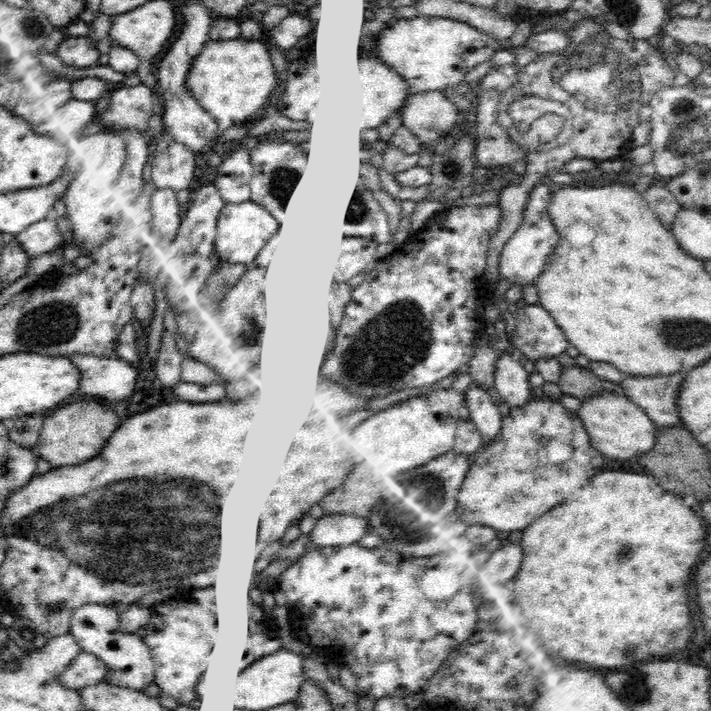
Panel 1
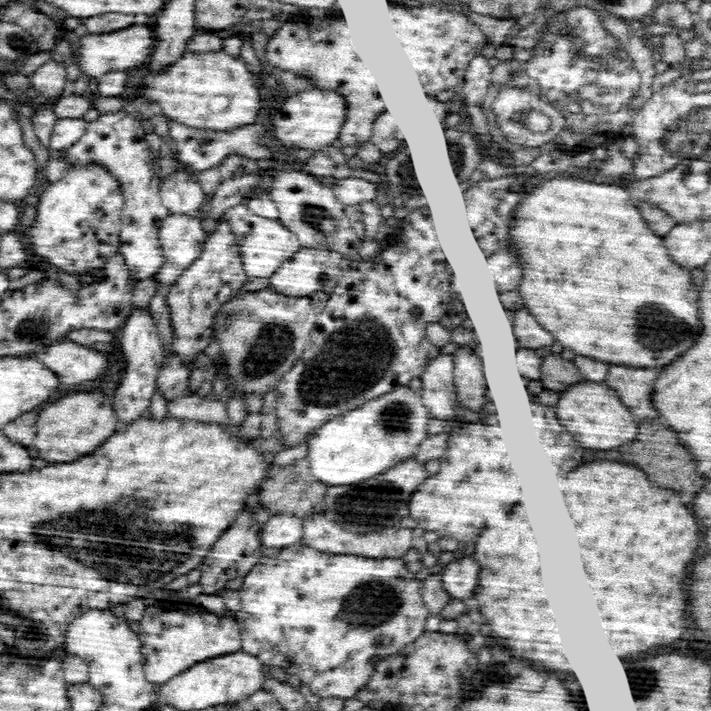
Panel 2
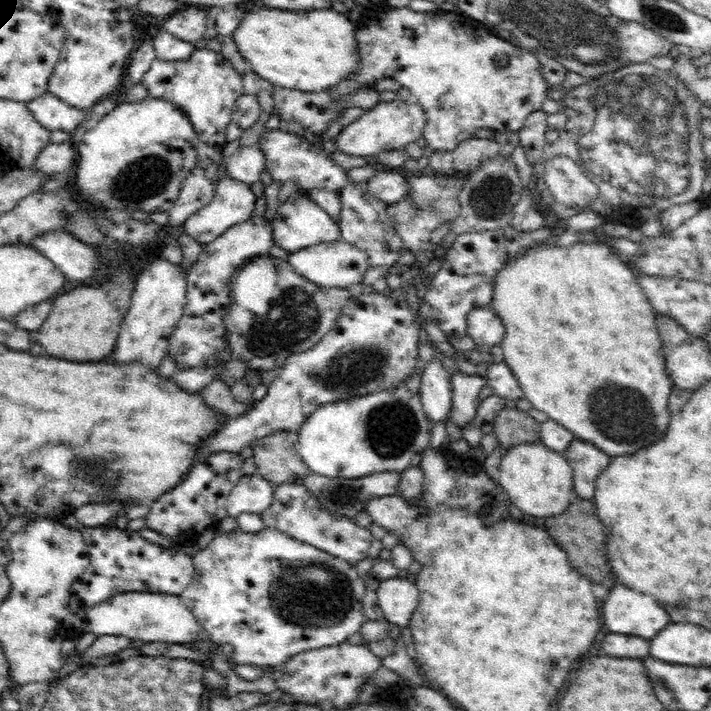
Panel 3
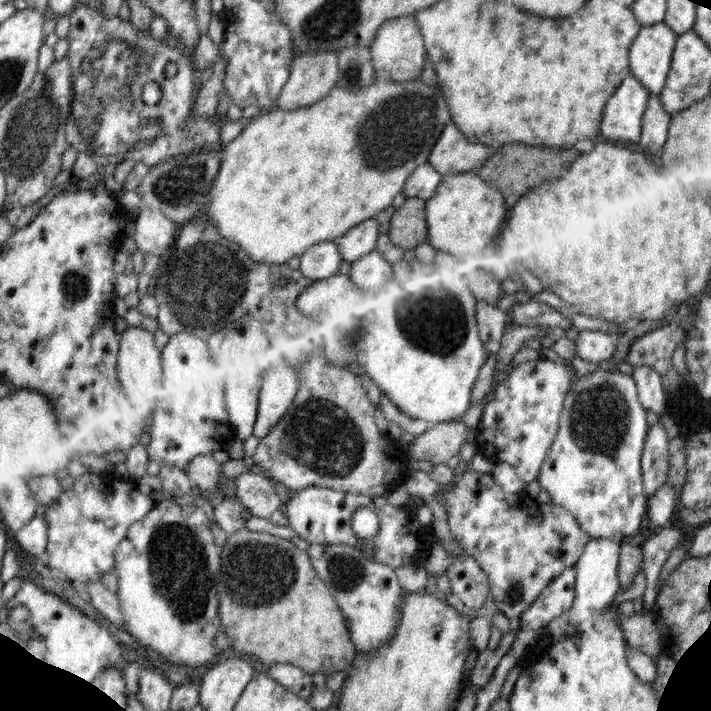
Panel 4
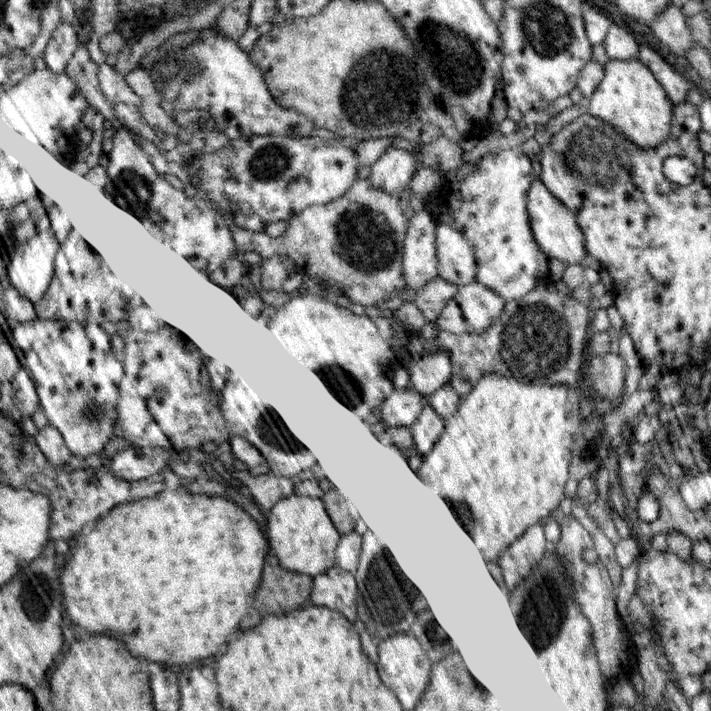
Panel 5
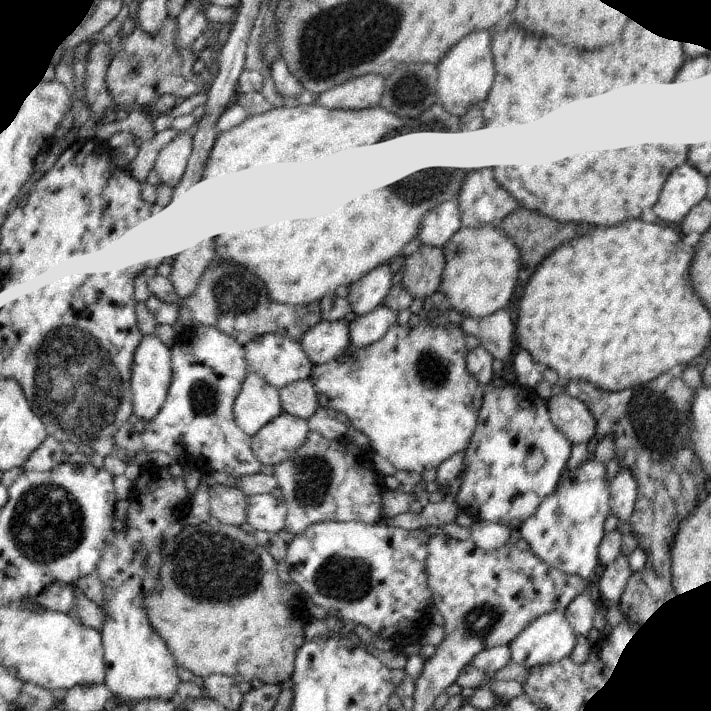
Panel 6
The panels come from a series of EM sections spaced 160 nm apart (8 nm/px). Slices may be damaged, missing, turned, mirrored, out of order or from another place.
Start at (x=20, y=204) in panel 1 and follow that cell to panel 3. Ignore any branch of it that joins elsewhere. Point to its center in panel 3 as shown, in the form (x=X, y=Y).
(x=50, y=113)

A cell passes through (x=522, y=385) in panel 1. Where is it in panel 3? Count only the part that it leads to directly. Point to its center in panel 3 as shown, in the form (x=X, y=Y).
(x=466, y=389)

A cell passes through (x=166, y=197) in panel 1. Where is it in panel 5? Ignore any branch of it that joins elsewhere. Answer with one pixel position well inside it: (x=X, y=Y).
(x=392, y=172)

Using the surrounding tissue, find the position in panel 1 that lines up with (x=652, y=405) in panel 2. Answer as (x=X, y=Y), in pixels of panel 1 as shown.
(x=659, y=408)

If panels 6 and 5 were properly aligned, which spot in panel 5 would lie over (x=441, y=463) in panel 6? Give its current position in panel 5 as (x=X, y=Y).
(x=269, y=320)

